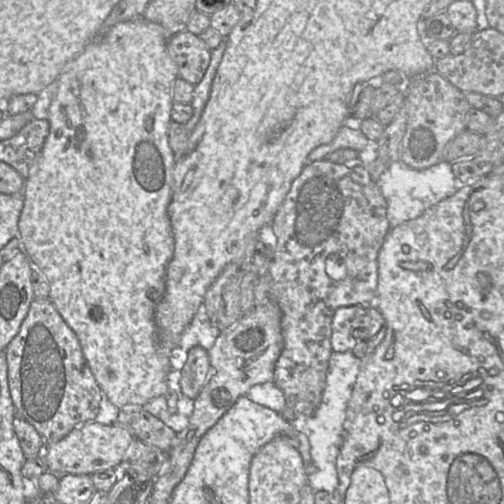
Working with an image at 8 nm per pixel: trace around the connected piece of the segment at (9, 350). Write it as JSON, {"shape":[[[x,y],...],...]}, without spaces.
{"shape":[[[36,298],[6,349],[7,378],[16,415],[31,424],[46,444],[65,437],[74,428],[94,421],[102,398],[83,355],[79,339],[49,298]]]}

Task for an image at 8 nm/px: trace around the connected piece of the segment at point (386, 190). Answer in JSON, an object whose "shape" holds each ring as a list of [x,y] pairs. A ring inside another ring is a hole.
{"shape":[[[399,160],[392,163],[378,181],[378,186],[387,202],[390,229],[418,218],[427,209],[452,196],[465,185],[467,183],[454,175],[452,163],[446,161],[426,169],[415,169]]]}

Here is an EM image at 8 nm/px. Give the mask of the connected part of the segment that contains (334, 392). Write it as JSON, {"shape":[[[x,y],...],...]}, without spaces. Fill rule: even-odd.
{"shape":[[[351,350],[338,353],[332,351],[321,402],[314,414],[304,422],[304,434],[308,438],[311,453],[311,464],[306,465],[307,483],[314,492],[325,491],[331,495],[337,488],[336,461],[343,442],[345,412],[347,412],[360,366],[361,360]]]}

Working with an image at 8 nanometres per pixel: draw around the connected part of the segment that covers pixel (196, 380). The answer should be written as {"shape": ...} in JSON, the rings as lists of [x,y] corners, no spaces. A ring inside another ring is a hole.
{"shape":[[[200,346],[192,347],[187,353],[187,360],[180,374],[181,393],[194,401],[208,380],[209,375],[208,351]]]}

